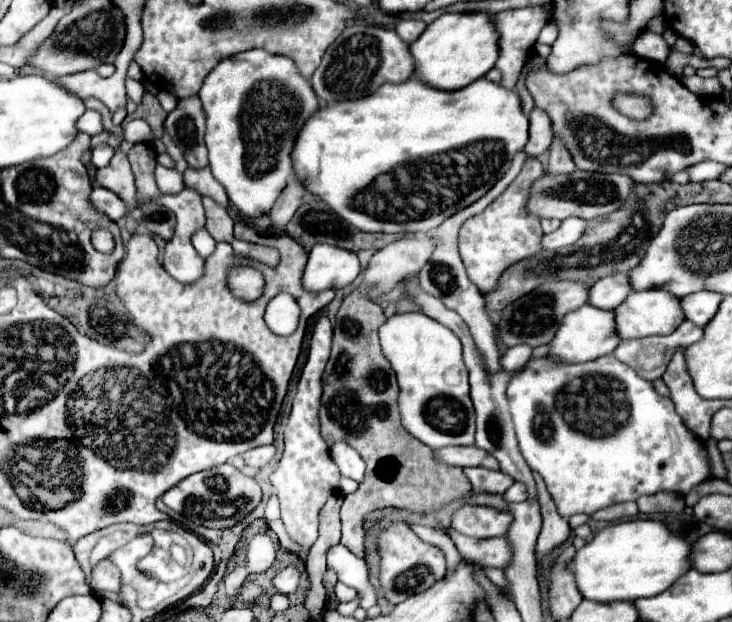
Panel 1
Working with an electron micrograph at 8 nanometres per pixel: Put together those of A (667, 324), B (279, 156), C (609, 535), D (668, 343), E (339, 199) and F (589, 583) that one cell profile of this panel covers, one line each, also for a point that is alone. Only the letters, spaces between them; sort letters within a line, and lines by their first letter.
A
B
C F
D
E

